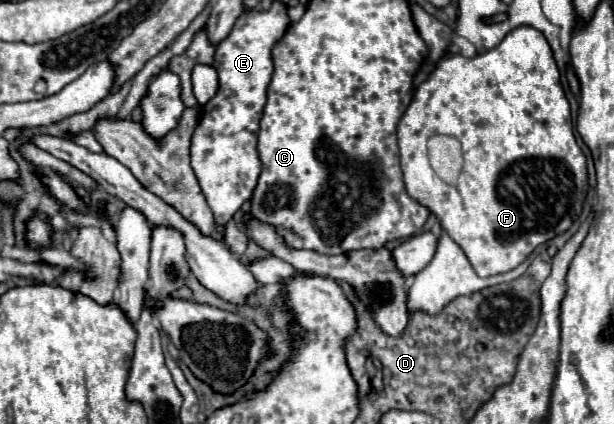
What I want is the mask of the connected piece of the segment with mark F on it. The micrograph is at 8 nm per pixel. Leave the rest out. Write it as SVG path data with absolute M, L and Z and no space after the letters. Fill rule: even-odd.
M520 26L516 30L512 30L496 48L480 52L472 58L464 58L462 54L446 54L444 58L440 58L436 62L436 68L430 72L428 80L422 82L418 86L418 92L412 100L412 104L408 106L406 114L402 116L400 124L398 124L398 146L400 146L400 164L402 164L402 172L404 172L404 184L408 194L420 202L422 206L428 208L430 214L434 214L440 222L440 226L448 232L448 236L464 250L464 254L468 256L472 268L476 270L478 276L488 278L494 274L502 274L502 272L510 272L514 270L518 264L522 264L536 246L552 240L554 236L566 232L578 218L580 218L580 208L586 200L586 188L588 186L588 166L586 166L586 156L582 152L582 148L576 142L574 130L572 130L572 114L570 114L570 102L566 98L564 86L560 82L560 70L556 66L552 48L548 46L548 40L544 38L544 34L540 34L540 30L532 28L532 26ZM436 134L446 134L452 138L458 138L462 144L462 152L464 152L464 168L460 172L460 184L458 186L450 186L446 184L442 178L436 176L436 172L432 170L430 162L428 162L428 138L436 136Z

